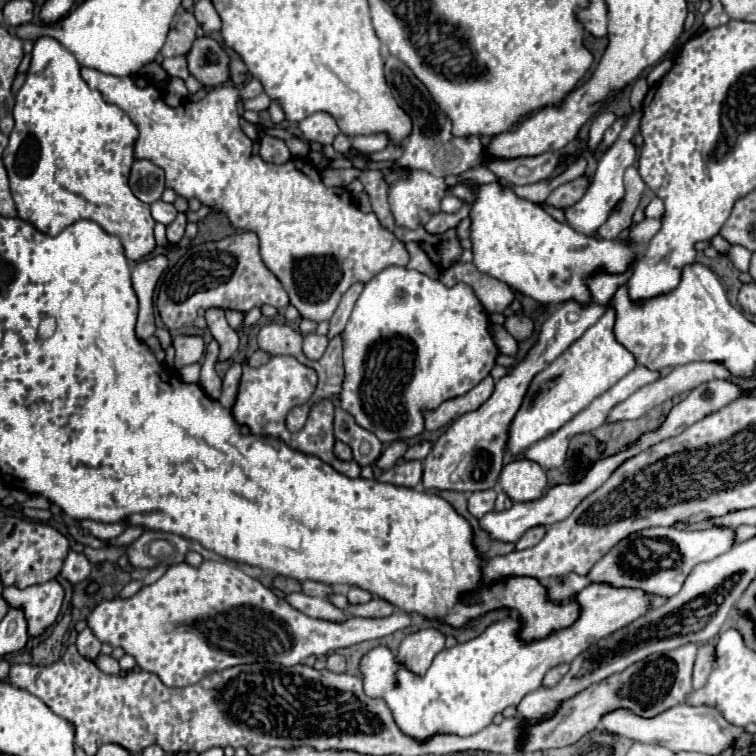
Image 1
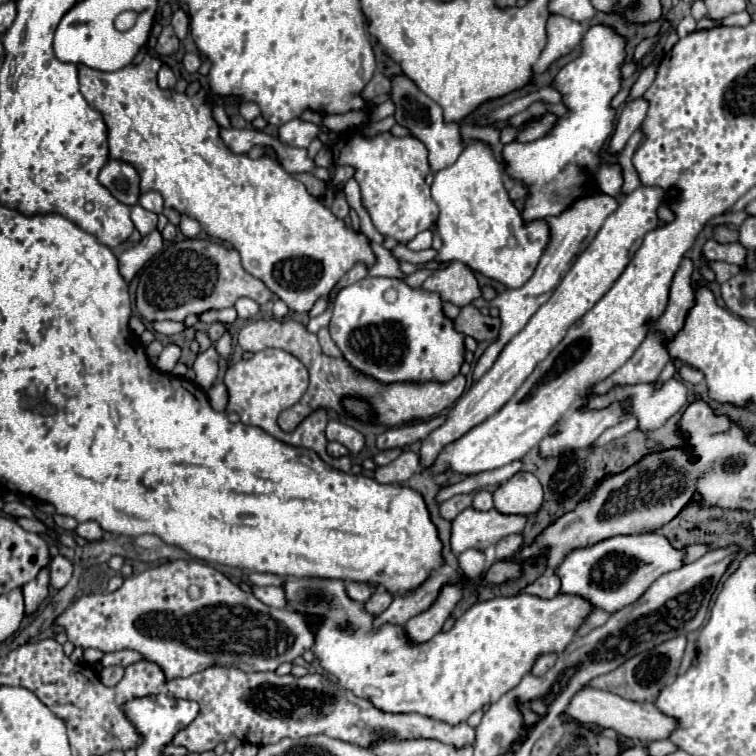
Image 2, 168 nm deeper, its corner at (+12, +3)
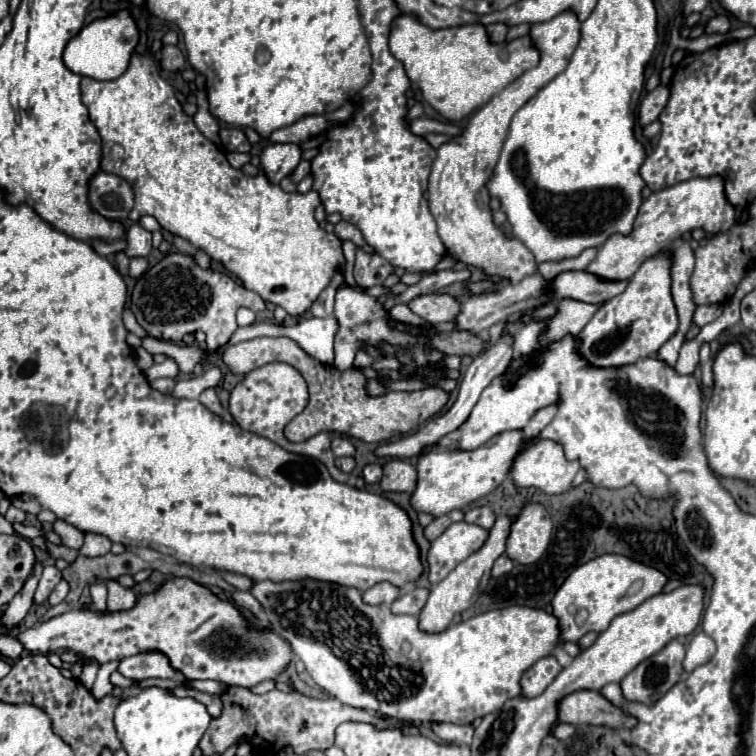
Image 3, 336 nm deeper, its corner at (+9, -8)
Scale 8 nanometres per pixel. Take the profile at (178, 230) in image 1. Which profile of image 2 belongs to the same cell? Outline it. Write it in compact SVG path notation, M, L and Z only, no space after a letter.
M152 230L148 236L144 236L136 246L124 250L118 258L120 262L120 274L126 282L130 282L136 272L162 248L162 234L158 230Z

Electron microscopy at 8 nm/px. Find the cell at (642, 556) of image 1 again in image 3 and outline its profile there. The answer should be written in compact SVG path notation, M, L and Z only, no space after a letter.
M607 553L579 565L569 573L551 601L553 615L559 617L561 639L579 641L589 631L605 631L613 617L631 611L645 599L661 593L665 583L667 575L663 575L663 571L659 571L657 567L647 567L645 563L635 563L625 555Z

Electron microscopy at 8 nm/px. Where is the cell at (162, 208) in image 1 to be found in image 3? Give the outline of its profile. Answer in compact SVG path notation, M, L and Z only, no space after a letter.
M133 223L127 231L127 257L147 257L151 251L151 233L139 223Z

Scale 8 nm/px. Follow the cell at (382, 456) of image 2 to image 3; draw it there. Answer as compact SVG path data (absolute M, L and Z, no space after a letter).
M367 465L363 469L363 477L365 477L367 483L377 483L381 479L381 475L383 475L383 467L381 465Z

